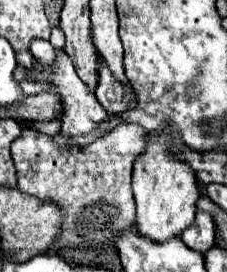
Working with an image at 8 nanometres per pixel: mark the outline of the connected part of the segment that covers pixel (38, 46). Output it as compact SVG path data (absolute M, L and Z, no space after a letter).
M33 39L31 41L31 55L35 61L39 61L43 67L51 67L55 63L55 47L49 41Z

